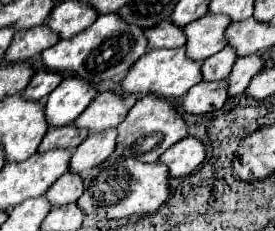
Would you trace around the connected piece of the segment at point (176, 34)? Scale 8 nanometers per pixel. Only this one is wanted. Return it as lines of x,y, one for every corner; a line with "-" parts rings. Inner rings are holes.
170,20
158,22
156,26
146,28
144,32
148,34
150,48
178,48
178,46
186,44
186,36
184,36
182,28
172,24

